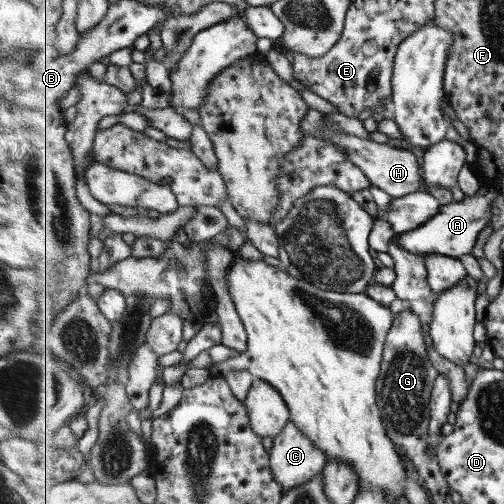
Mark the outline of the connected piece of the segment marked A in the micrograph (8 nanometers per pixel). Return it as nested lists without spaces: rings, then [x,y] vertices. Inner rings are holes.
[[[482,185],[475,196],[465,196],[462,201],[453,201],[440,206],[439,214],[427,220],[423,226],[415,228],[412,232],[397,234],[398,240],[404,250],[415,255],[445,254],[455,259],[470,255],[471,250],[478,244],[480,235],[493,222],[493,202],[499,198],[499,187]]]

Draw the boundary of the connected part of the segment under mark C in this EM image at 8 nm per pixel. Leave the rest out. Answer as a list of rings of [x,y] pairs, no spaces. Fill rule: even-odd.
[[[292,418],[273,440],[270,452],[273,473],[287,492],[324,472],[328,461],[327,453],[319,449]]]

